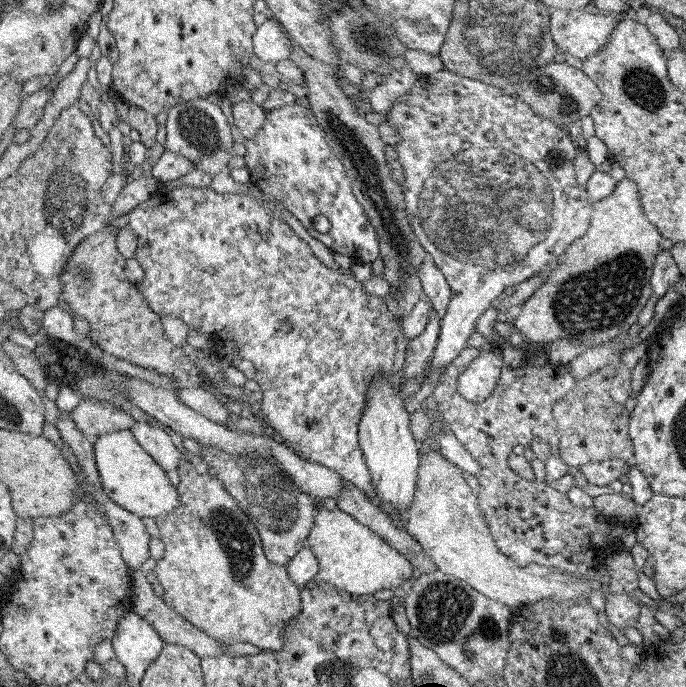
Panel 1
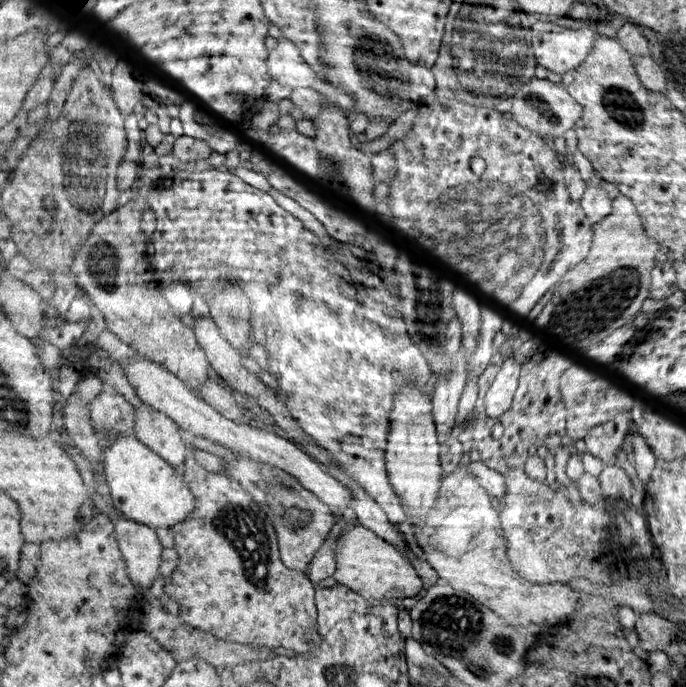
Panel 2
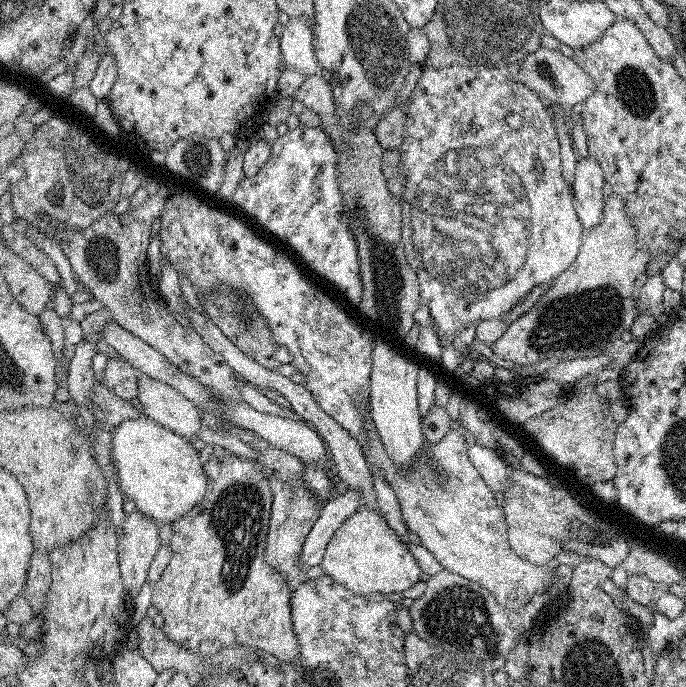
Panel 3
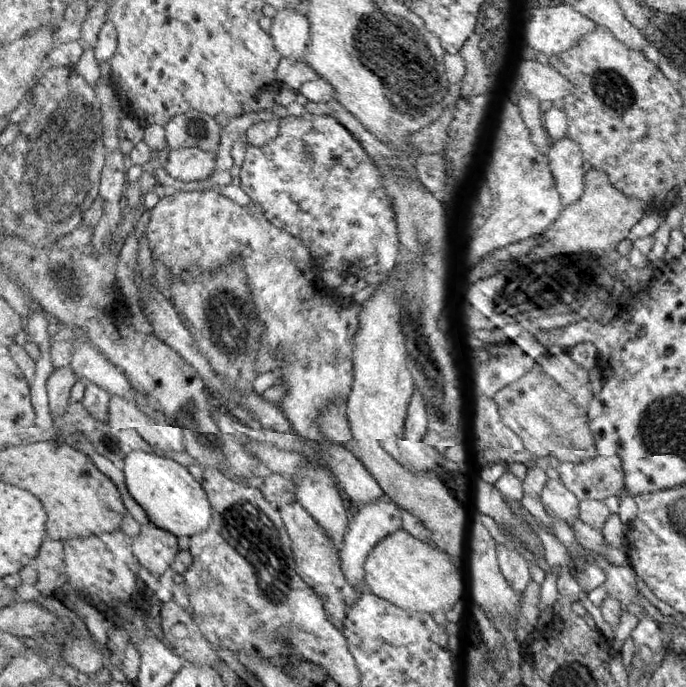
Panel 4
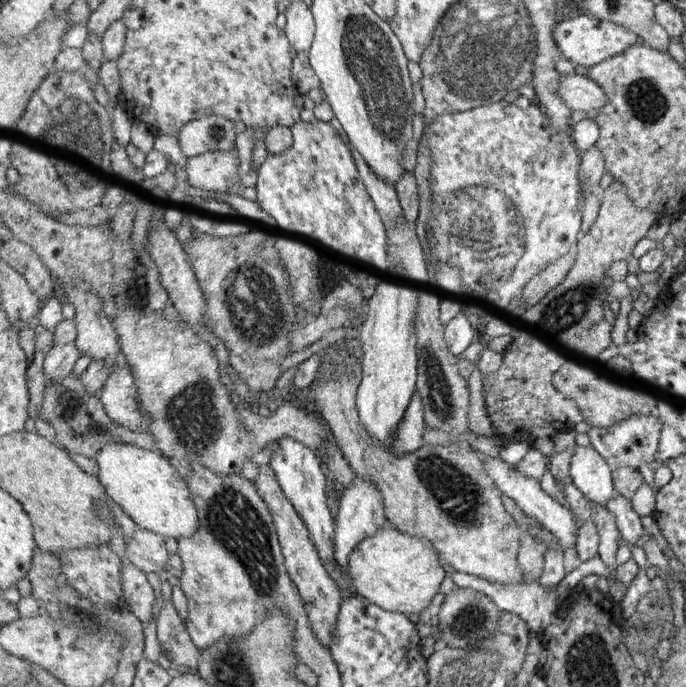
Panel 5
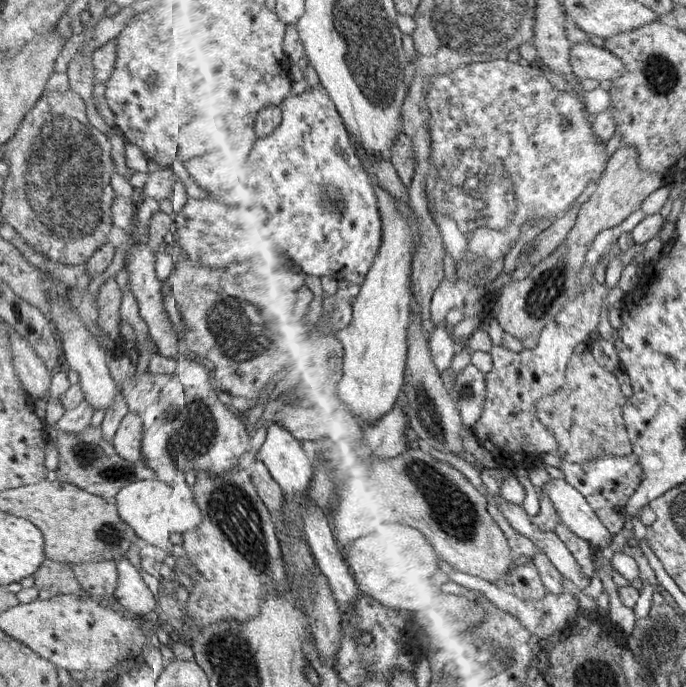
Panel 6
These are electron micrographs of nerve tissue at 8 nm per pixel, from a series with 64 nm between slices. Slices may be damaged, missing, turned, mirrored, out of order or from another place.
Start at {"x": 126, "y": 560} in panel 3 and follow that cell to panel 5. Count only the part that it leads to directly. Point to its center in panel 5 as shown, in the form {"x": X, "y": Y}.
{"x": 148, "y": 552}

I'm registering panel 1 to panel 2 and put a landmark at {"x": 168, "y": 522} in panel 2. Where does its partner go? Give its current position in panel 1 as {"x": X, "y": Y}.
{"x": 158, "y": 514}

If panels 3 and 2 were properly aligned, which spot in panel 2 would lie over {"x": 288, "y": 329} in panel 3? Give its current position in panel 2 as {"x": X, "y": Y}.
{"x": 279, "y": 316}

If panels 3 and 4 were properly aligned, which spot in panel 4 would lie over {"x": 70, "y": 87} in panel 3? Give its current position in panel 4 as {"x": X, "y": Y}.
{"x": 73, "y": 56}

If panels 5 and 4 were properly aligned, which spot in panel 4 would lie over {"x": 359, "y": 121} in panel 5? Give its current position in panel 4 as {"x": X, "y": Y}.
{"x": 376, "y": 109}

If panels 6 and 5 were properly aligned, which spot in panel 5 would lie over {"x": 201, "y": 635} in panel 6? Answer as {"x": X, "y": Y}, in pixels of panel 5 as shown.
{"x": 203, "y": 649}

